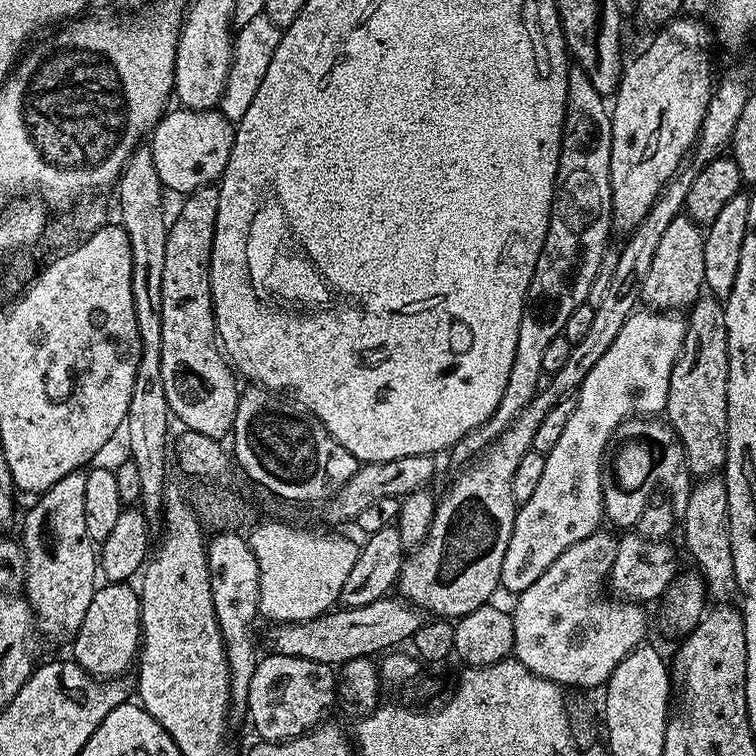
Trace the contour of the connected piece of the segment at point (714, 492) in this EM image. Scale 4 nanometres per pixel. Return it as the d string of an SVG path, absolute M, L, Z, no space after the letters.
M723 475L706 476L697 479L692 486L690 498L686 498L686 510L682 514L684 544L692 555L695 567L704 578L708 595L713 601L728 602L737 595L736 575L734 574L734 550L730 546L728 529L728 491Z

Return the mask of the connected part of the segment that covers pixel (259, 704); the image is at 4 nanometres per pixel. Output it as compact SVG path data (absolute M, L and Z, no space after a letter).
M269 653L268 656L264 655L257 661L254 675L251 678L250 690L248 691L248 718L251 718L252 724L259 736L257 736L261 741L265 743L284 743L288 740L293 740L296 737L303 736L305 733L310 732L315 727L319 727L324 717L330 710L332 704L335 705L337 701L337 673L335 669L326 663L314 662L313 659L302 659L294 658L292 655L278 655L276 653Z

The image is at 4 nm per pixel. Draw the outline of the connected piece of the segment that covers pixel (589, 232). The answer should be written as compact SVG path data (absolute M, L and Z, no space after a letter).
M578 66L569 67L568 89L566 90L566 110L564 111L564 129L558 154L558 170L556 171L556 189L552 195L552 213L546 230L546 242L542 246L542 254L538 254L538 266L534 266L534 278L528 287L528 296L524 300L522 318L518 326L518 350L514 350L514 366L510 366L510 379L506 381L506 390L502 390L502 402L498 402L498 410L485 424L470 430L457 444L450 449L450 456L460 466L475 461L487 449L493 440L503 434L512 425L514 418L531 400L536 397L541 387L542 357L546 346L554 342L554 338L562 335L566 322L578 306L588 303L590 286L594 286L594 278L605 267L604 251L608 248L608 235L614 232L612 223L612 191L610 190L610 146L612 145L612 114L605 97L590 86L590 78L586 70Z

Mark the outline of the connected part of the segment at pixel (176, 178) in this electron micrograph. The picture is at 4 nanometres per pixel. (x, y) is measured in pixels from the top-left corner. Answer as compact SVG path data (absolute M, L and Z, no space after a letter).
M171 109L161 117L148 138L148 147L154 159L161 187L174 191L178 196L185 196L204 185L219 181L229 160L229 151L233 148L235 125L218 110L194 111L192 109Z

